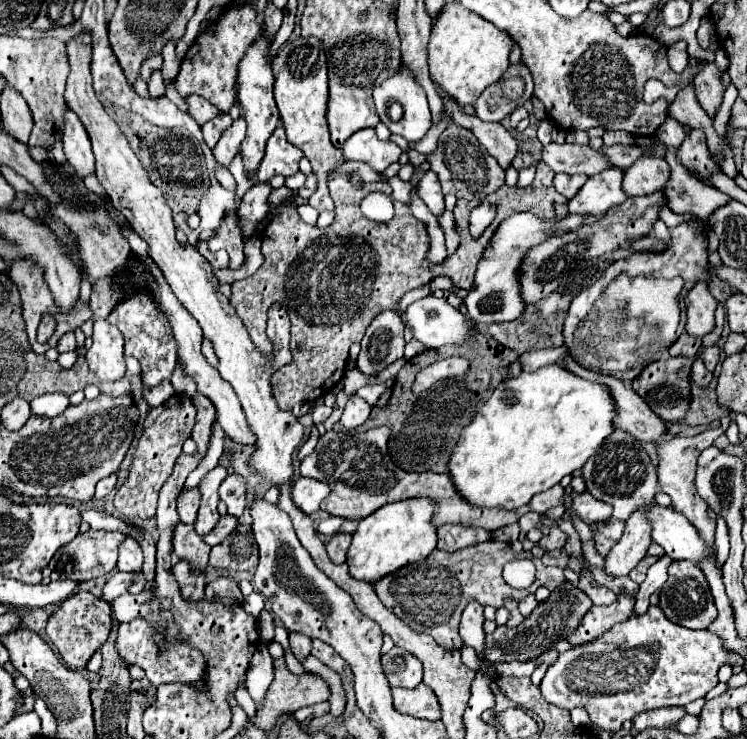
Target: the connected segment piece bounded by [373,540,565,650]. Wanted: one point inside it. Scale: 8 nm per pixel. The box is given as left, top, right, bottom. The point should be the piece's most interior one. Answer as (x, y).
(430, 596)

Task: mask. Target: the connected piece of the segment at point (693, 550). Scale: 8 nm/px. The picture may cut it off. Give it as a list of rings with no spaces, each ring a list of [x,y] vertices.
[[[651,508],[647,514],[651,524],[651,540],[665,548],[665,554],[673,560],[699,562],[707,554],[707,546],[699,542],[699,534],[687,518],[671,508]]]

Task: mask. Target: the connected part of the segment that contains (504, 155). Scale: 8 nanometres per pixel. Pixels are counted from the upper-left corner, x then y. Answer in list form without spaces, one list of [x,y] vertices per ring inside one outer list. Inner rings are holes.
[[[459,114],[459,118],[455,118],[455,124],[467,126],[503,170],[511,166],[519,150],[519,140],[513,138],[507,128],[503,128],[497,122],[485,122],[477,116],[467,116],[467,114]]]

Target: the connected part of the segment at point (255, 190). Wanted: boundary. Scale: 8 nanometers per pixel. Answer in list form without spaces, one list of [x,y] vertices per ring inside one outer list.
[[[257,182],[239,202],[237,206],[237,216],[241,220],[241,234],[243,234],[243,242],[247,242],[255,230],[257,230],[257,224],[267,216],[267,196],[271,194],[271,188],[269,184],[261,184]]]

